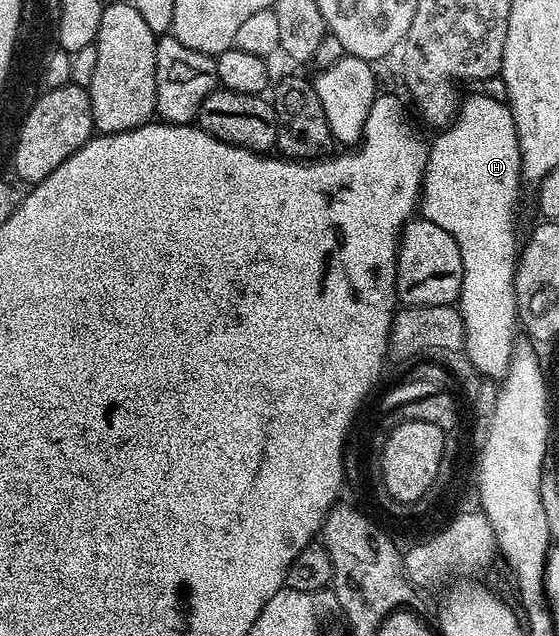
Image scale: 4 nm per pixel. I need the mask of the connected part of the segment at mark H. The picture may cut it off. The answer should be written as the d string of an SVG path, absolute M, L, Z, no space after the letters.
M469 95L460 100L457 117L440 132L434 143L428 144L429 156L425 176L421 182L419 200L420 218L439 225L455 237L459 245L459 257L463 257L463 285L459 310L463 317L464 353L484 378L499 381L504 378L513 355L515 329L518 330L517 298L515 297L515 273L519 239L513 228L513 214L517 211L517 194L523 188L521 154L517 144L517 126L513 113L504 102L489 95Z

